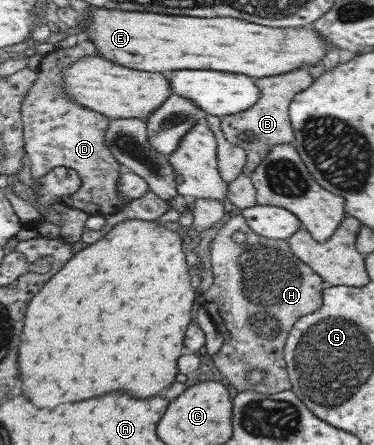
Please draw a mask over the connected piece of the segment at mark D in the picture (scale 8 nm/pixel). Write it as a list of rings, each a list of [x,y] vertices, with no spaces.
[[[83,37],[71,48],[43,49],[43,58],[38,66],[38,81],[23,101],[22,119],[28,161],[35,185],[41,185],[39,179],[43,179],[55,167],[72,168],[79,173],[83,184],[75,194],[60,202],[92,215],[104,216],[113,215],[131,203],[119,191],[119,181],[126,169],[107,146],[105,133],[111,127],[111,118],[74,101],[63,86],[65,69],[69,69],[83,57],[95,55],[99,55],[99,48],[93,41]]]

